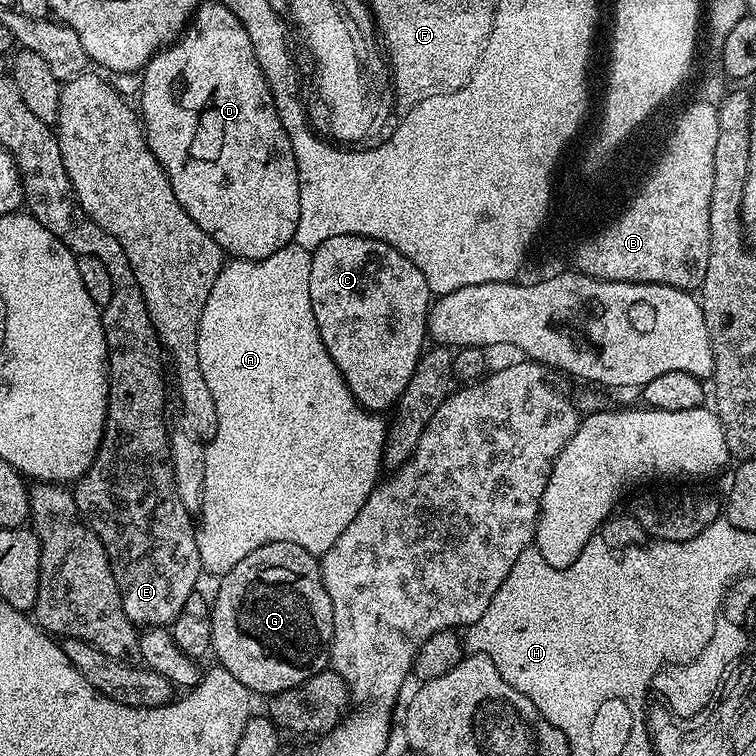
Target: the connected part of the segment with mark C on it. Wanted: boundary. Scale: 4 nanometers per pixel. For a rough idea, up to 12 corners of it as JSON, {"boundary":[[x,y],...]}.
{"boundary":[[369,236],[312,252],[310,302],[377,414],[428,336],[422,270]]}

